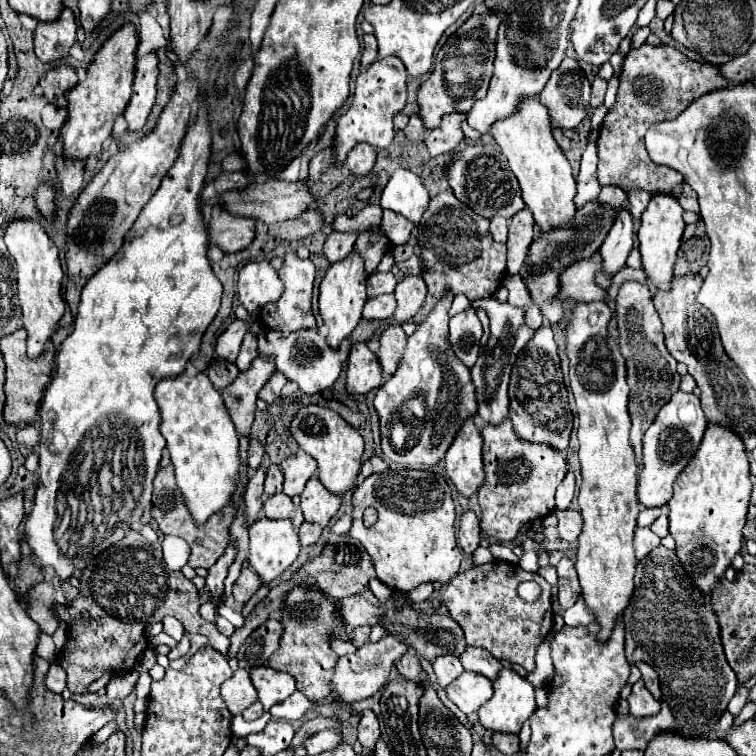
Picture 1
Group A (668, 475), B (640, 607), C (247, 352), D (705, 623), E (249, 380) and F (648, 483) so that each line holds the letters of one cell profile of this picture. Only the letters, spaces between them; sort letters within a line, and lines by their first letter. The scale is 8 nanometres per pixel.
A F
B D
C
E

